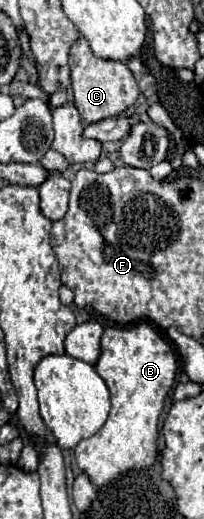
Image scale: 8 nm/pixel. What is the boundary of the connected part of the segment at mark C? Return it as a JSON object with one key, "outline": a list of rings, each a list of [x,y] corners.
{"outline":[[[78,38],[76,44],[70,48],[70,70],[72,70],[72,94],[74,94],[74,106],[78,108],[82,122],[100,122],[106,118],[112,118],[120,112],[124,112],[128,106],[132,106],[140,94],[138,82],[134,80],[134,74],[128,70],[126,62],[118,60],[106,60],[98,58],[86,38]]]}

